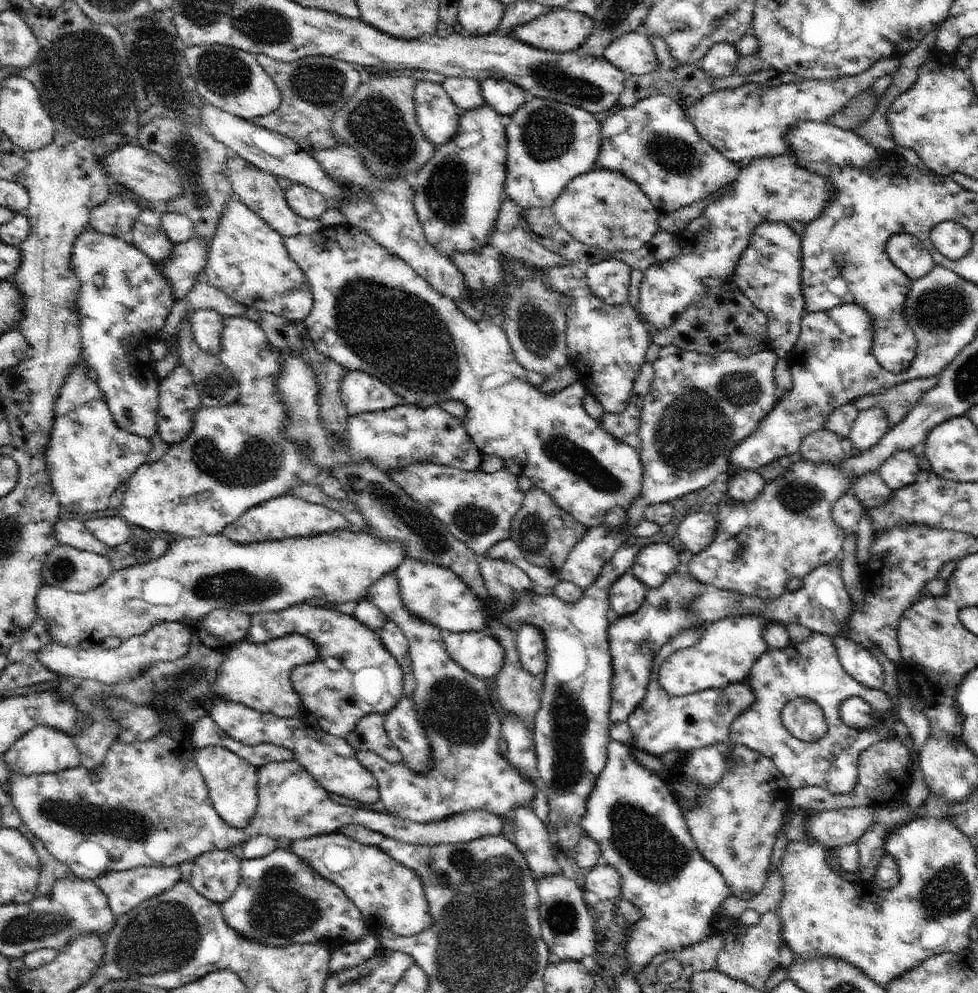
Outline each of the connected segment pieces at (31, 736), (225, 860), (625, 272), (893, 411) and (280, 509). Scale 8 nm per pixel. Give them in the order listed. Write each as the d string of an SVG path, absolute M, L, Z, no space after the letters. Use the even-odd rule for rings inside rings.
M37 725L24 734L4 754L4 762L12 773L23 776L40 775L43 773L62 773L74 769L81 764L81 753L73 742L73 736L54 727Z
M214 850L194 861L188 883L211 902L227 902L238 887L242 858L236 850Z
M617 259L585 267L590 291L608 305L628 302L632 268Z
M938 375L936 377L929 377L928 379L920 378L907 381L890 388L890 390L885 391L883 394L857 397L853 401L853 404L859 412L866 411L873 407L881 409L885 412L887 417L887 428L892 429L904 420L904 418L914 409L914 406L924 397L924 394L927 394L927 392L934 388L938 382Z
M286 493L245 511L242 516L228 524L221 534L224 534L231 542L246 545L290 538L311 538L347 529L352 529L352 526L338 512Z

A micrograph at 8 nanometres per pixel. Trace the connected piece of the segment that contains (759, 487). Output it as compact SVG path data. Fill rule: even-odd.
M737 469L734 475L725 475L723 480L729 484L729 496L734 503L752 503L763 494L765 481L756 471Z

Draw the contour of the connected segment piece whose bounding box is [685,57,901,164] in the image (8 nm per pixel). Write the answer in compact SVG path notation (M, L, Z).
M896 57L881 59L862 75L834 81L802 79L801 82L781 83L776 87L745 83L736 89L721 89L685 110L686 117L716 151L731 162L750 162L756 158L778 157L790 153L785 141L789 129L805 121L827 121L843 110L861 91L869 90L880 78L894 75L900 67Z

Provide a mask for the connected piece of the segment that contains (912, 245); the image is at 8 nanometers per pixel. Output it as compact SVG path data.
M901 233L892 236L886 251L891 262L912 281L923 278L934 269L935 263L929 251L913 235Z

